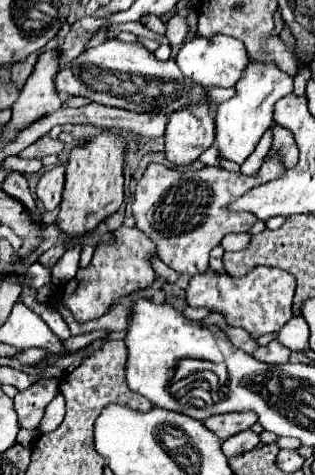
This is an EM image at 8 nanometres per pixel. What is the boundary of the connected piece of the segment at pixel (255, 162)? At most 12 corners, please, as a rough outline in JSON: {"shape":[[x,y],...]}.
{"shape":[[273,126],[265,131],[259,145],[243,163],[241,171],[259,171],[273,140]]}

